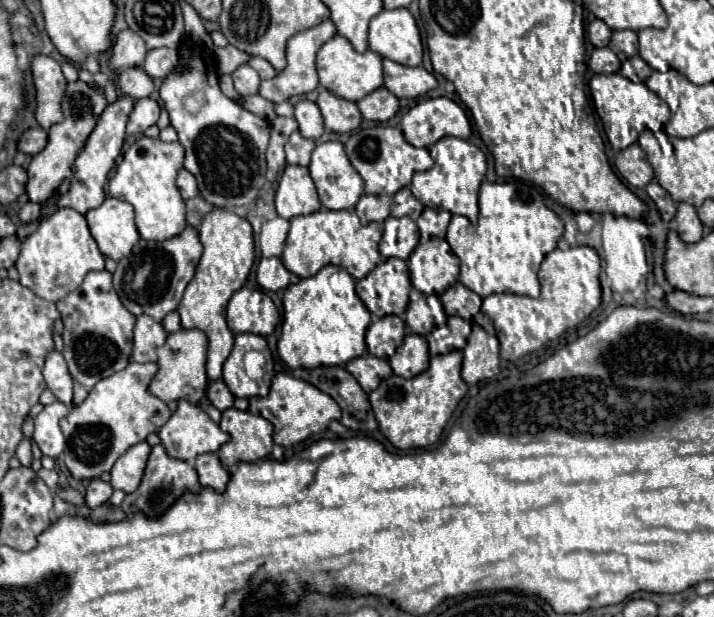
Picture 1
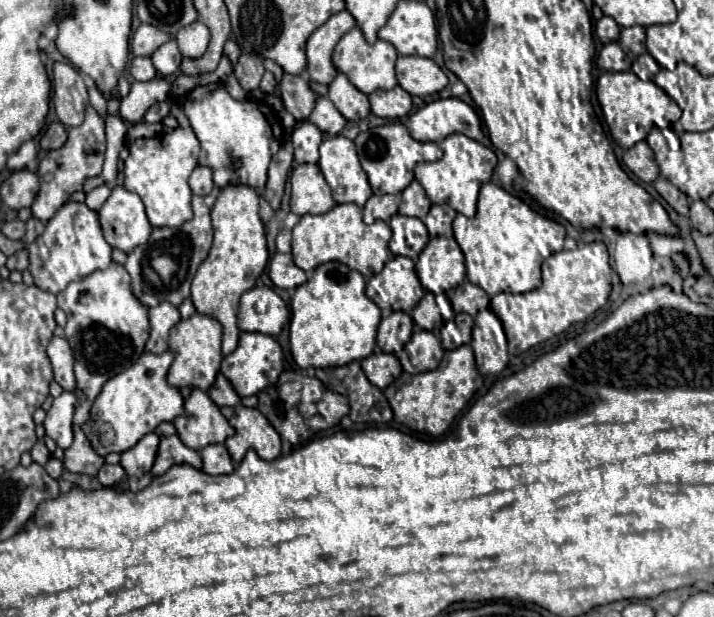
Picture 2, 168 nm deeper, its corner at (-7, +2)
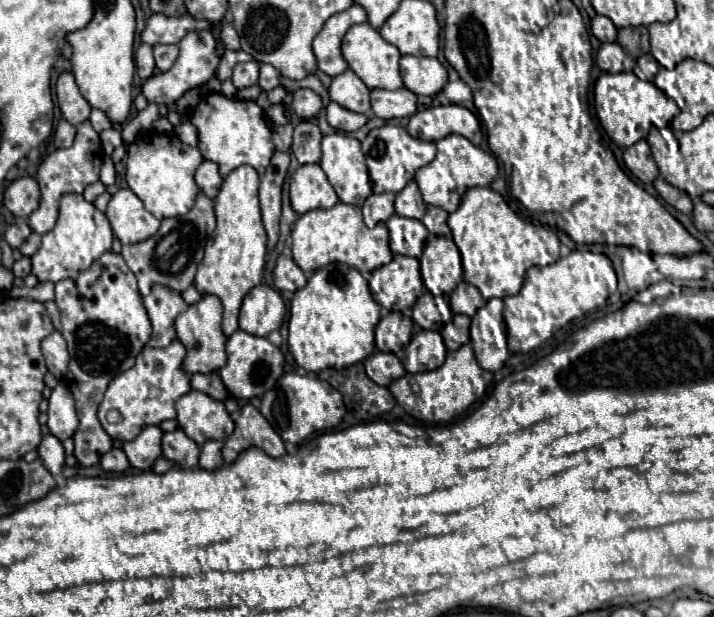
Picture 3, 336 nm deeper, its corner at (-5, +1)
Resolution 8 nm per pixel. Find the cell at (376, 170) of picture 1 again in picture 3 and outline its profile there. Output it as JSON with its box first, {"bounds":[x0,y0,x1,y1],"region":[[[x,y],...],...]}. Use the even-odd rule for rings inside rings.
{"bounds":[362,124,436,194],"region":[[[386,124],[382,128],[374,128],[368,132],[366,140],[362,142],[362,152],[366,156],[366,166],[370,172],[374,194],[384,194],[384,192],[398,194],[414,178],[414,172],[418,168],[434,160],[436,146],[434,142],[414,140],[404,128],[398,125]]]}

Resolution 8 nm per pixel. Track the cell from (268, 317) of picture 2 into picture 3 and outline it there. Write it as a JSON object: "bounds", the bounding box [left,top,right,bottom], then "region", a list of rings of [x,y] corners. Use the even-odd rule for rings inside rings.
{"bounds":[240,284,286,336],"region":[[[260,284],[244,296],[240,308],[240,330],[256,336],[268,336],[272,330],[282,326],[284,314],[286,306],[282,296],[274,288]]]}

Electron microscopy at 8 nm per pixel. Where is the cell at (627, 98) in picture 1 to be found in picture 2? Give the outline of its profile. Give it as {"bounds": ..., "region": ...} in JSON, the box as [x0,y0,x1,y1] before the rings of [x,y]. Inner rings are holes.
{"bounds":[596,71,680,149],"region":[[[620,71],[620,73],[602,73],[596,83],[596,95],[602,105],[604,119],[608,119],[608,129],[614,137],[614,141],[628,149],[636,145],[638,141],[646,139],[652,127],[670,127],[680,117],[680,107],[674,99],[670,99],[656,83],[638,79],[632,71]]]}

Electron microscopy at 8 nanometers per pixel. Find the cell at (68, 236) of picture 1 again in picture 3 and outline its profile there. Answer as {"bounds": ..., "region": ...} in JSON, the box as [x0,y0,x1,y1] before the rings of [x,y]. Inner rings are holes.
{"bounds":[32,194,114,282],"region":[[[66,194],[60,200],[60,216],[56,226],[42,236],[40,250],[32,256],[32,274],[40,282],[60,282],[66,278],[76,278],[80,272],[86,272],[104,252],[110,250],[114,234],[108,226],[108,220],[94,204],[86,202],[78,194]]]}

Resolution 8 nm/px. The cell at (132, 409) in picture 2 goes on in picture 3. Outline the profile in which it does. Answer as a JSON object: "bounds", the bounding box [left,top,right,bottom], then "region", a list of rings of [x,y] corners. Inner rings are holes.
{"bounds":[98,340,190,442],"region":[[[174,340],[168,348],[160,350],[144,346],[144,350],[136,358],[134,368],[122,372],[108,384],[108,390],[104,392],[104,398],[98,406],[98,420],[112,440],[130,442],[142,432],[142,428],[150,424],[160,424],[162,420],[168,418],[176,418],[174,404],[180,396],[184,396],[190,390],[190,378],[182,370],[184,356],[186,350],[178,340]],[[108,410],[118,410],[122,414],[122,422],[110,424],[106,420]]]}

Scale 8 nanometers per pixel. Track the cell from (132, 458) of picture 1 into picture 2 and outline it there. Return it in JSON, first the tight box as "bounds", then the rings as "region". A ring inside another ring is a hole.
{"bounds":[120,433,160,477],"region":[[[146,433],[134,447],[130,447],[126,453],[122,453],[120,465],[124,467],[128,477],[142,477],[148,473],[154,465],[156,451],[158,451],[160,437],[156,433]]]}

